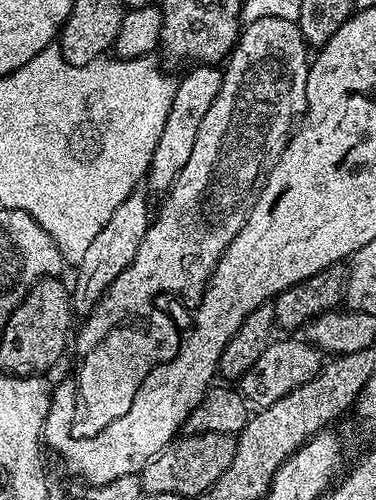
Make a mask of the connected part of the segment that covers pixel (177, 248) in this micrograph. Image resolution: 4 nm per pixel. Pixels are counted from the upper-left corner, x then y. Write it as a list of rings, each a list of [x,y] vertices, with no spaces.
[[[277,16],[247,21],[240,39],[227,57],[227,64],[228,68],[223,69],[224,81],[218,90],[218,98],[214,98],[210,110],[206,110],[206,118],[202,118],[202,126],[198,126],[194,154],[190,154],[190,162],[182,166],[178,178],[163,197],[164,205],[157,212],[155,209],[138,246],[138,254],[134,254],[134,262],[130,262],[130,266],[122,270],[114,282],[110,282],[100,301],[83,317],[84,325],[75,329],[74,348],[76,344],[78,353],[92,350],[102,342],[102,338],[108,337],[116,325],[123,325],[129,319],[127,316],[139,317],[153,303],[155,296],[164,296],[169,292],[172,296],[185,296],[191,302],[199,301],[212,271],[246,222],[249,208],[256,203],[257,192],[264,187],[270,170],[279,162],[289,136],[303,117],[310,49],[296,21]]]

